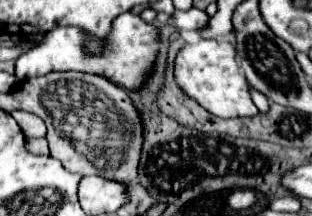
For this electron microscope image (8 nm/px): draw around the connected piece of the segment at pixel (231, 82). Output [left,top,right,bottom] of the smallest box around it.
[174,39,258,119]

